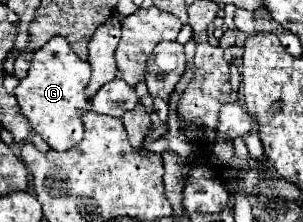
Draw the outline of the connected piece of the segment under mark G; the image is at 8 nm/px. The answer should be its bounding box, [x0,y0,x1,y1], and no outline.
[16,35,92,151]

